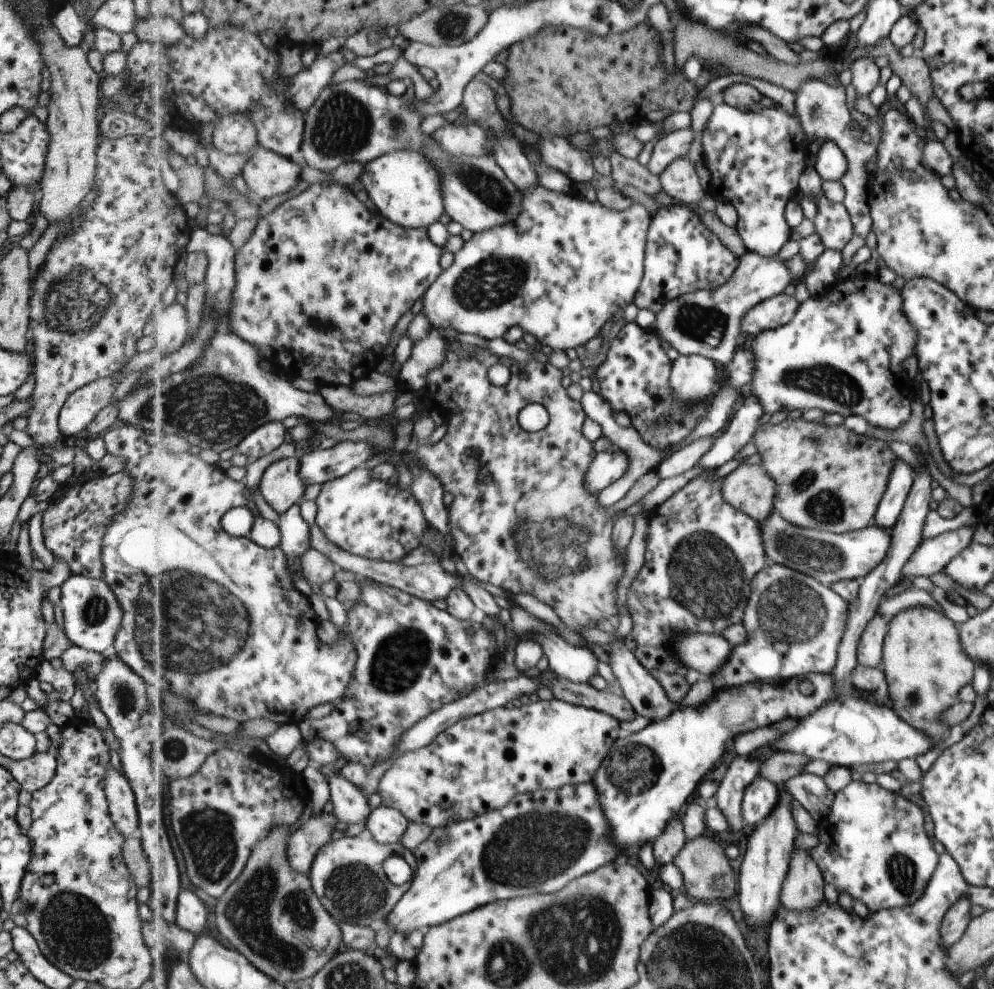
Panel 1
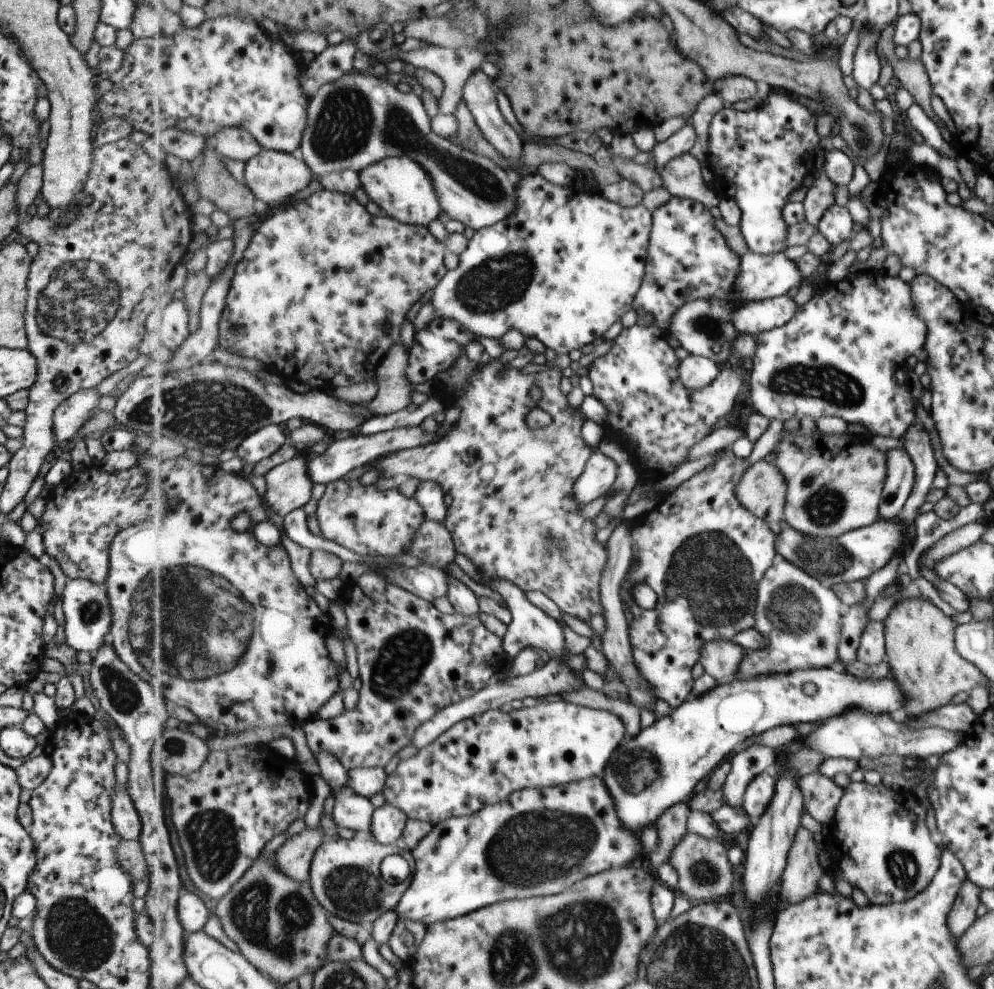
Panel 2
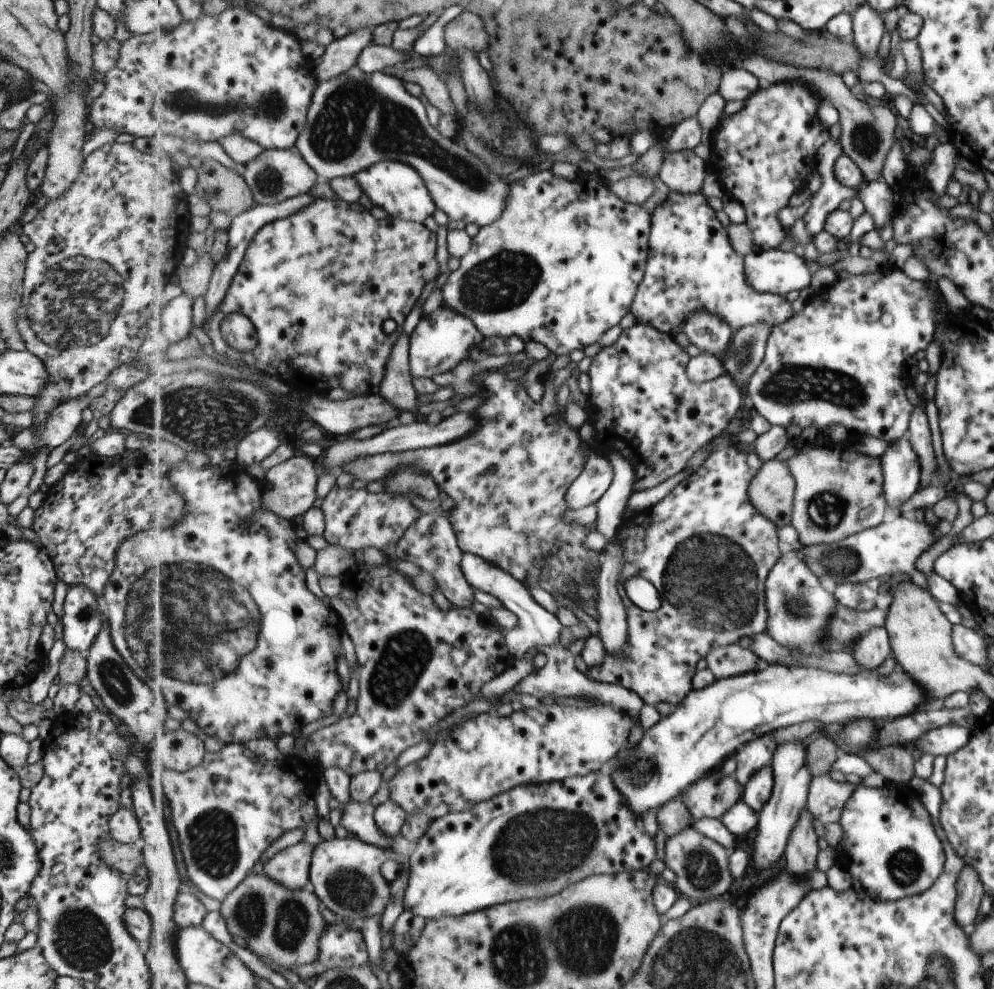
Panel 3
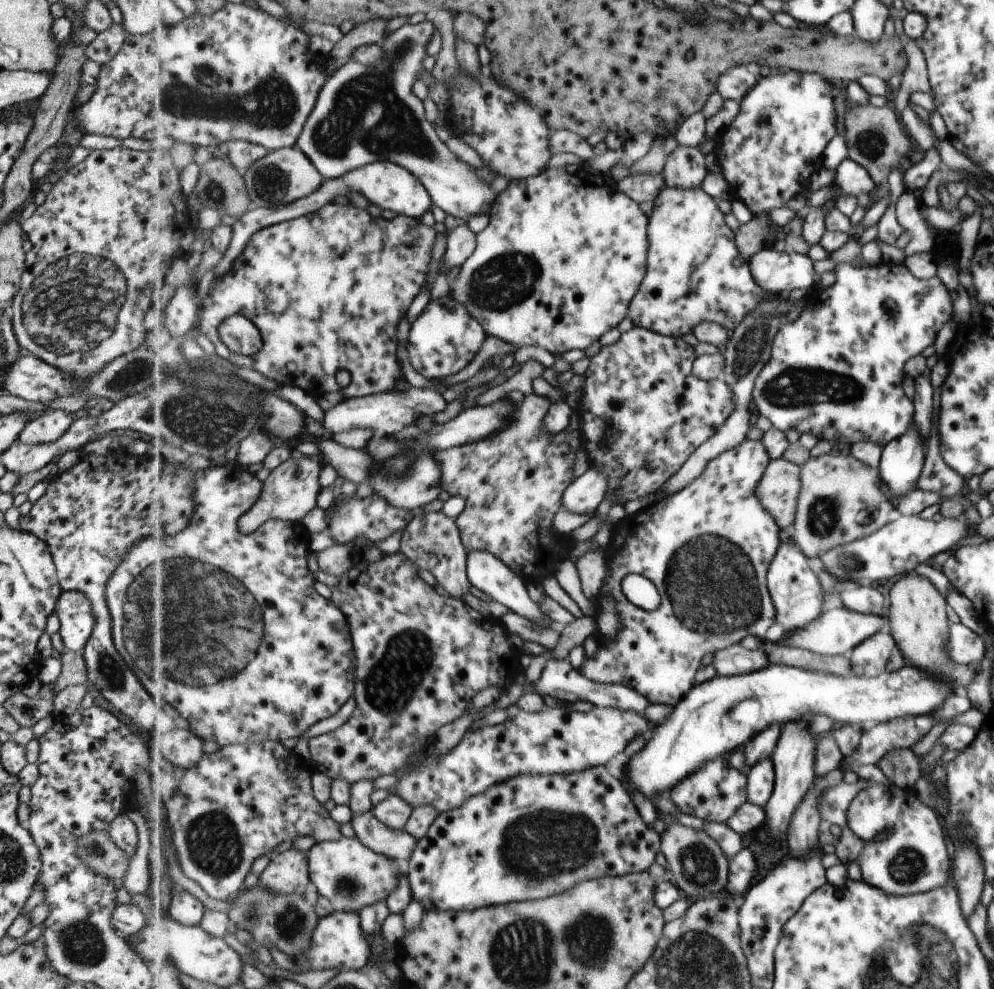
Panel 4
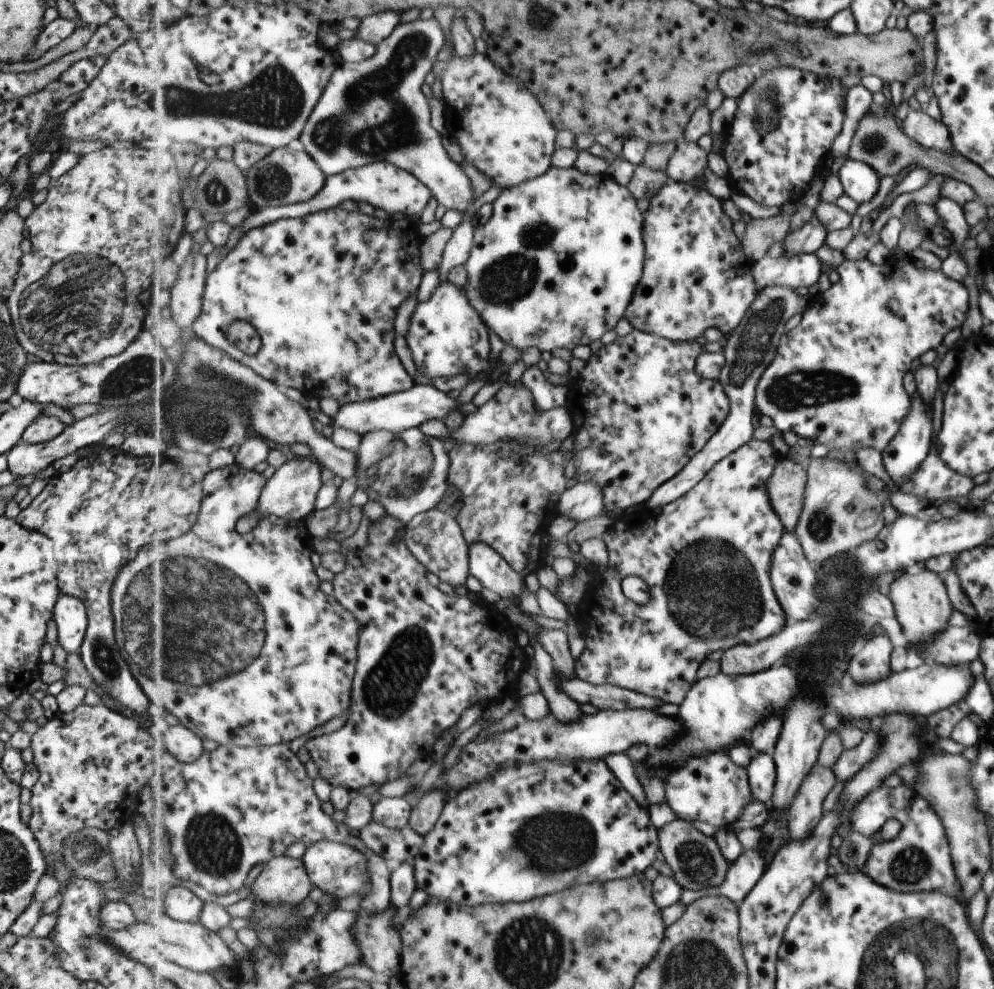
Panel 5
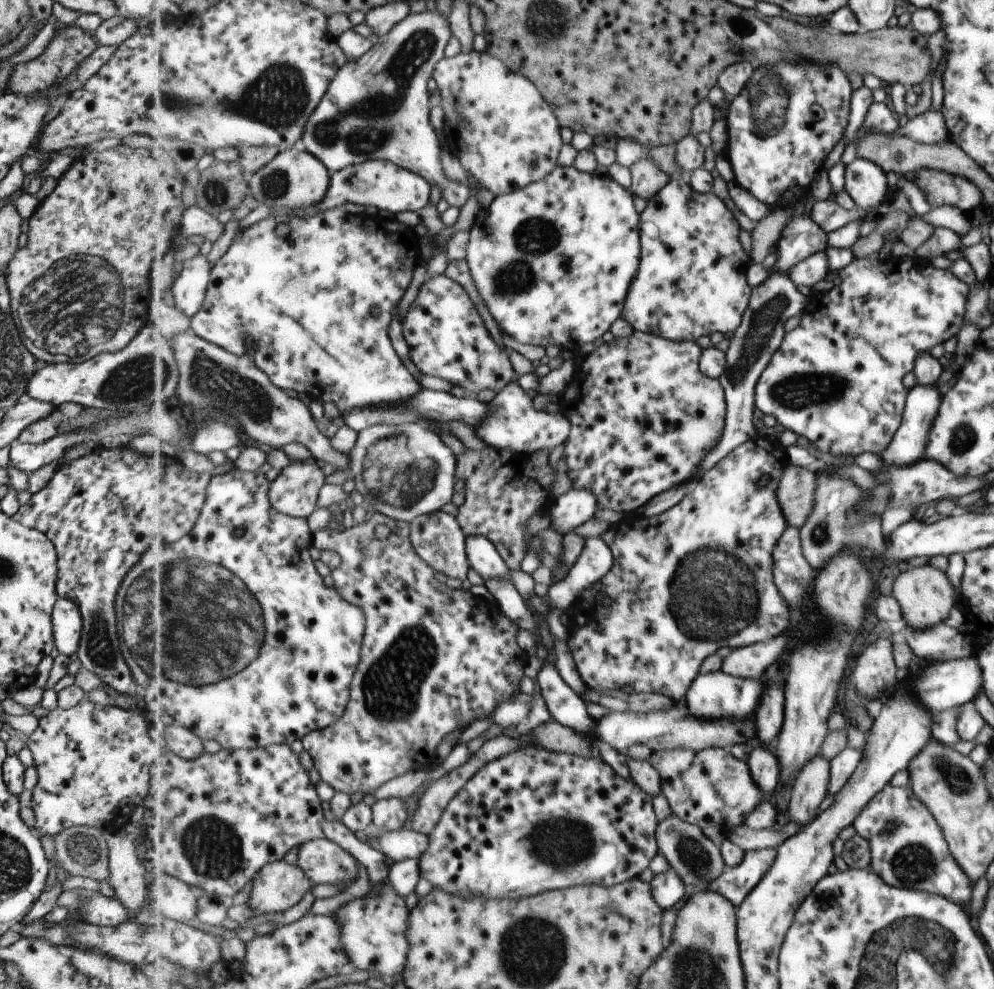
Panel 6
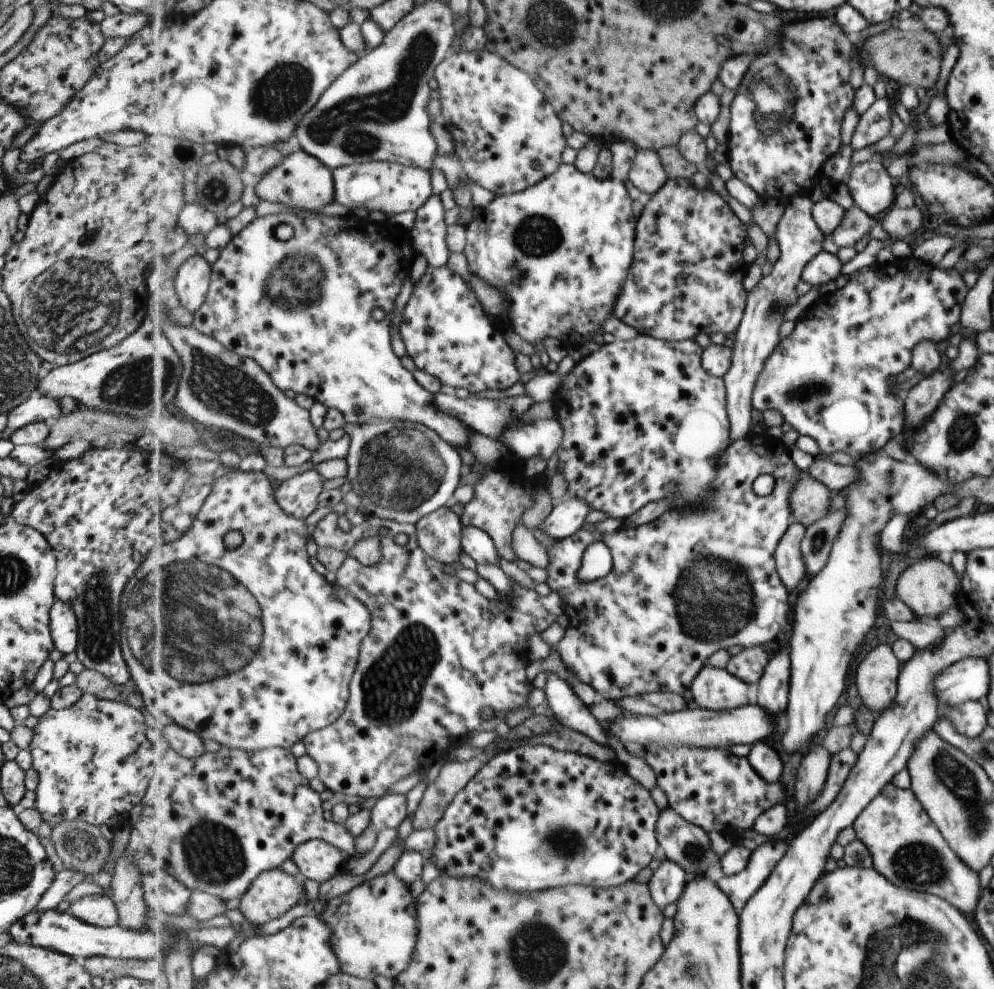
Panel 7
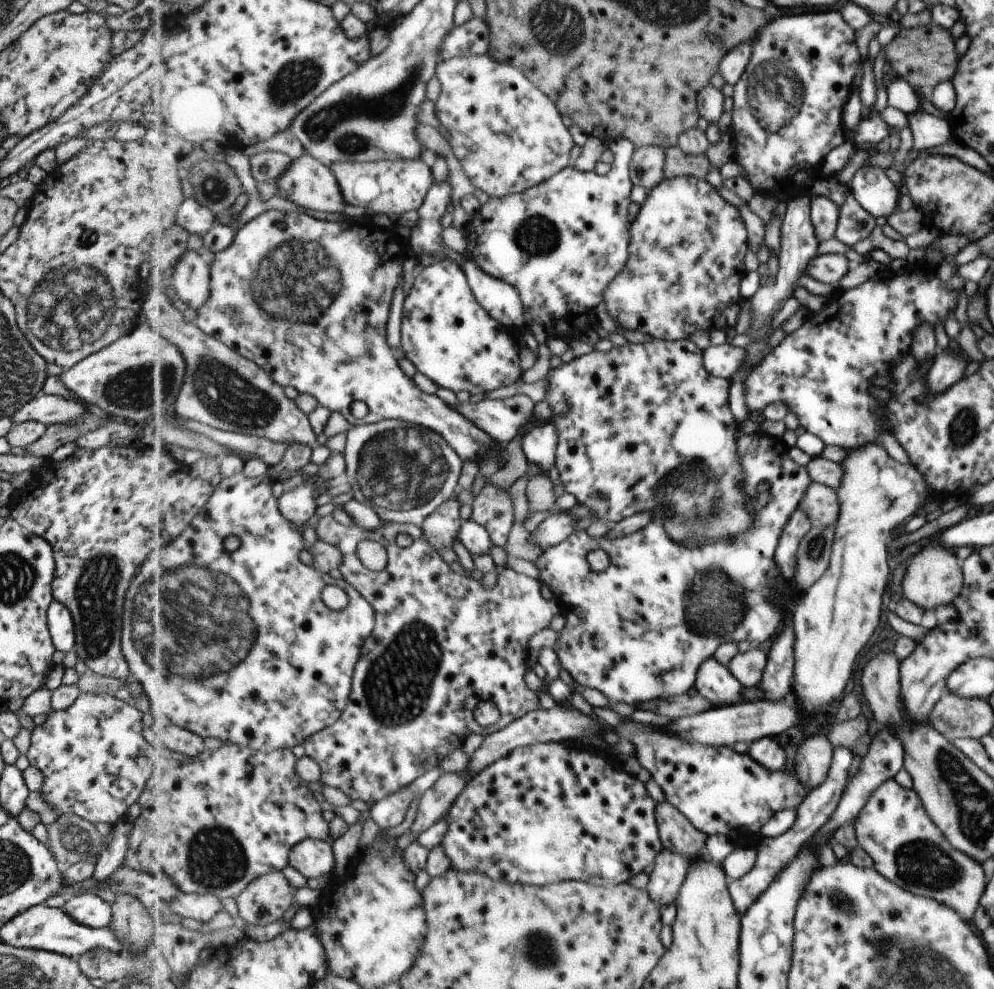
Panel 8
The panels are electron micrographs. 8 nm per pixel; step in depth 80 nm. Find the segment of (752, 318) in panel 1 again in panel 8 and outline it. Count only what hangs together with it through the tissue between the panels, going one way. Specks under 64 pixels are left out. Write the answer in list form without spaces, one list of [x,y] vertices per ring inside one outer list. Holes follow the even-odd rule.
[[[696,176],[663,179],[663,182],[659,186],[647,191],[647,197],[640,205],[640,210],[632,222],[630,243],[628,244],[628,251],[630,252],[628,263],[624,270],[616,276],[616,279],[609,284],[608,289],[605,289],[605,304],[609,316],[623,330],[638,330],[655,339],[670,341],[688,339],[695,330],[704,330],[711,333],[712,331],[721,329],[727,334],[733,335],[745,302],[745,298],[742,296],[740,290],[743,279],[749,273],[747,268],[745,268],[745,256],[749,252],[747,244],[747,228],[745,228],[741,212],[739,212],[738,208],[723,200],[723,196],[717,192],[717,187],[709,184],[706,179],[700,179]]]

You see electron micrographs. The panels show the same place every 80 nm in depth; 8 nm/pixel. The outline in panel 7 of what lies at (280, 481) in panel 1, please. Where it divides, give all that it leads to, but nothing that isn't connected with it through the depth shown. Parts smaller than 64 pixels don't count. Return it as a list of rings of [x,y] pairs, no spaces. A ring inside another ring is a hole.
[[[316,468],[294,476],[277,488],[277,502],[291,516],[309,518],[319,507],[319,497],[324,491],[323,480]]]

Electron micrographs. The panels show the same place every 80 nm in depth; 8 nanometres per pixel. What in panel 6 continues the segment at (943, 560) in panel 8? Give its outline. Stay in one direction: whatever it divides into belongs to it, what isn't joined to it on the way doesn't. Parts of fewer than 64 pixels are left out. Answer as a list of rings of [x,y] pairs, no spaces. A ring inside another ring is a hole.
[[[928,564],[918,567],[903,566],[892,583],[891,596],[898,602],[905,622],[914,629],[924,629],[947,618],[953,606],[953,585],[944,572]]]

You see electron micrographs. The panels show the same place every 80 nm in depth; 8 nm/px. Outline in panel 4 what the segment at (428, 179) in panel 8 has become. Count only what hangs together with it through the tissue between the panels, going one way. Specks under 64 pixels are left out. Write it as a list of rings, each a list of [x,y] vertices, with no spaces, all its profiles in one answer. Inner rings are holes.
[[[385,160],[368,164],[367,166],[349,171],[336,179],[326,179],[320,190],[310,194],[307,198],[269,208],[253,206],[251,210],[247,211],[233,224],[233,240],[226,253],[224,253],[223,260],[216,266],[216,280],[233,268],[233,263],[242,255],[245,247],[249,244],[249,239],[253,238],[256,232],[314,213],[329,203],[333,203],[337,196],[347,196],[351,192],[361,193],[364,197],[368,198],[369,202],[381,209],[391,210],[397,216],[405,215],[414,219],[421,219],[425,212],[432,209],[435,205],[428,188],[409,169],[403,168],[393,161]]]

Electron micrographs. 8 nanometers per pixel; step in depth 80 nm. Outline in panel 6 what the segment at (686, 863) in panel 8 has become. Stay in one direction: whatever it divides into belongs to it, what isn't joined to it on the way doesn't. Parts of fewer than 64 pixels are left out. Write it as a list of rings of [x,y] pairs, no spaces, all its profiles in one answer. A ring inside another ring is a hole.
[[[671,866],[664,873],[654,875],[651,884],[654,899],[665,910],[673,908],[685,896],[686,882],[680,872]]]

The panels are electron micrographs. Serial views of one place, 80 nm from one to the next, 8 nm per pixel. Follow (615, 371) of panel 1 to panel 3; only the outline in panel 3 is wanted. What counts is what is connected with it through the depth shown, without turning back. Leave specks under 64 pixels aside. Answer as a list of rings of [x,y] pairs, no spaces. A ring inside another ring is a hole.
[[[637,323],[623,329],[615,343],[602,347],[590,360],[587,401],[591,412],[588,419],[594,424],[596,438],[591,450],[603,456],[619,453],[631,463],[635,471],[633,493],[655,488],[682,473],[700,448],[725,432],[741,408],[743,393],[732,377],[725,374],[712,381],[694,383],[687,372],[691,359],[689,352],[679,346],[672,335],[662,333],[651,325]]]

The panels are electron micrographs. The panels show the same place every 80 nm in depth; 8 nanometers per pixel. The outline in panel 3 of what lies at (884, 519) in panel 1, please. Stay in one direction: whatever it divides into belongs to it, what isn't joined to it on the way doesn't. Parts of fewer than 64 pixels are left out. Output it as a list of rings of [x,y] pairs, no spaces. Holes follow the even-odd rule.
[[[908,438],[888,443],[878,458],[883,472],[884,499],[889,508],[899,508],[920,486],[920,462]]]

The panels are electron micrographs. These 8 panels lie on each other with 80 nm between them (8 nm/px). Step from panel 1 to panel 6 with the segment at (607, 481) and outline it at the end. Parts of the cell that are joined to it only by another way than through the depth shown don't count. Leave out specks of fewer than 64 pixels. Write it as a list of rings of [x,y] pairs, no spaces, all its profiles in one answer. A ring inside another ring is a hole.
[[[570,490],[550,507],[551,530],[561,536],[573,532],[595,516],[599,506],[596,495],[588,490]]]

